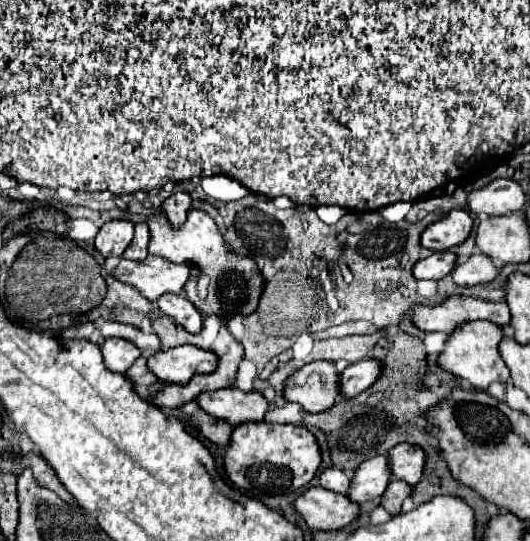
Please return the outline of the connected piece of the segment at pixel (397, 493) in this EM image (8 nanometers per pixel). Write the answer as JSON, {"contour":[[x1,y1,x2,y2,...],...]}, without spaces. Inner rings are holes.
{"contour":[[392,480,392,482,388,484,388,488,386,488,386,492,382,494,382,498,380,498,378,504,380,504,382,508,386,508,392,516,394,516,394,514,400,514,400,506,402,506,404,498,410,496,410,492,412,492,412,488,406,486,406,482]]}

